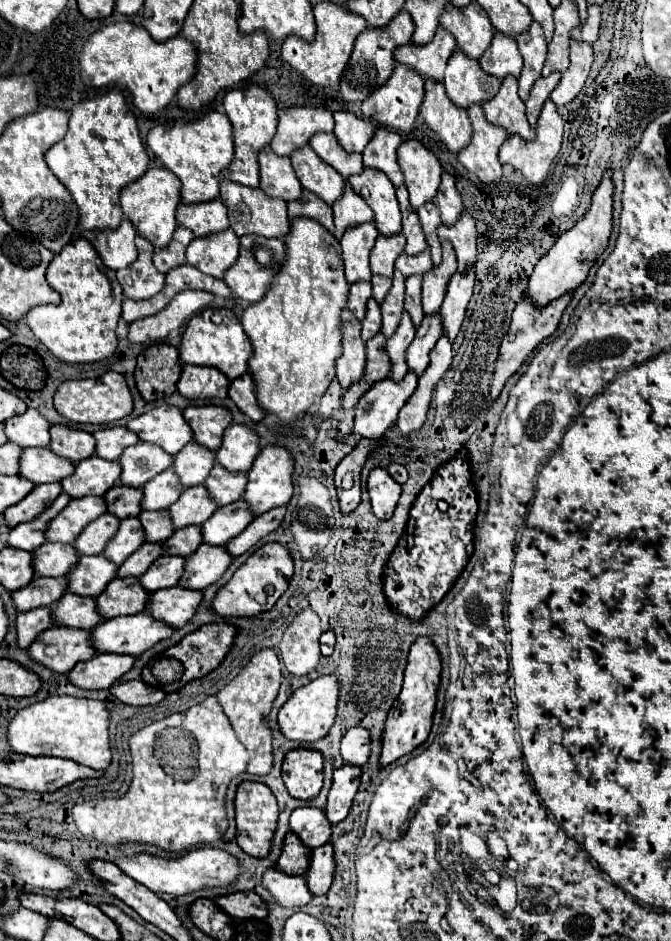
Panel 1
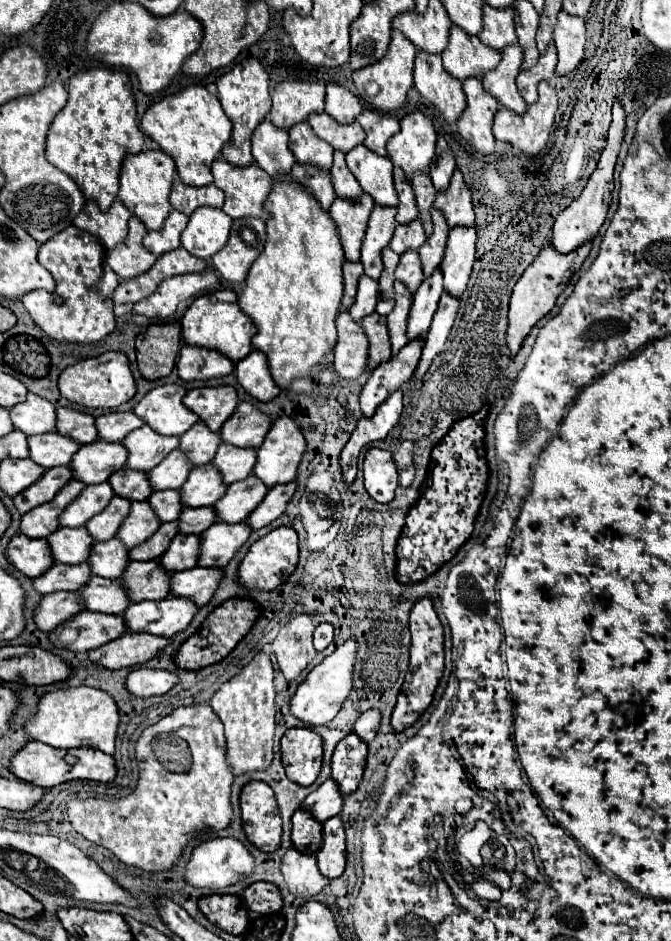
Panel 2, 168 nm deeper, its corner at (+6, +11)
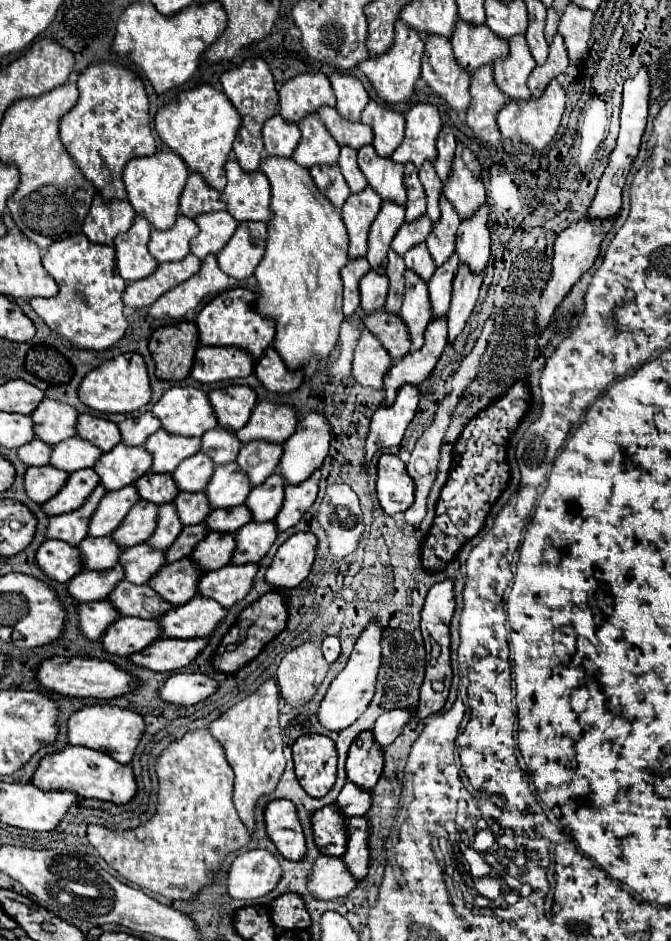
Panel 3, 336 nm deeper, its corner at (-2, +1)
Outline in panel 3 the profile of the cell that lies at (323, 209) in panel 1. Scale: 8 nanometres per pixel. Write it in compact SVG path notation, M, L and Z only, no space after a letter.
M336 165L334 167L312 167L310 175L312 175L318 191L322 195L326 195L336 209L342 209L344 201L350 195L350 189L348 189L340 169Z

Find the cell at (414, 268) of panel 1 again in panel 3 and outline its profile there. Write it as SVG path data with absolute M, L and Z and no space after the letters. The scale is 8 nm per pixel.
M422 215L422 219L418 219L418 223L404 223L398 229L396 237L392 239L392 249L398 255L404 255L408 249L424 243L430 233L432 233L432 223L430 223L428 215Z

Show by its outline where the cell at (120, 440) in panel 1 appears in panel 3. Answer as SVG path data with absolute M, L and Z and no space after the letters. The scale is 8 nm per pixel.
M144 413L140 417L118 423L118 429L122 433L122 443L128 447L136 447L142 445L146 437L150 437L160 429L160 421L152 413Z

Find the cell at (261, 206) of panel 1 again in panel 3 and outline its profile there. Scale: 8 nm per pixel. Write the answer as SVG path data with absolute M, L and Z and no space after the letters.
M230 159L224 167L228 185L220 199L228 205L228 213L238 221L268 221L270 211L270 183L262 171L242 171L240 165Z

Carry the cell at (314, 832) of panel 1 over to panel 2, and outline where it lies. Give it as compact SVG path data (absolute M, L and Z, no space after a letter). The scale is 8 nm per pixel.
M328 779L326 783L322 783L302 803L302 807L308 809L320 823L338 815L342 811L342 805L344 805L344 797L342 797L334 779Z

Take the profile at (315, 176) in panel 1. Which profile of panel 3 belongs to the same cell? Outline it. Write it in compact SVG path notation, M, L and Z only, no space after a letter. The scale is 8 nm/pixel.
M316 113L302 119L302 123L298 127L302 131L302 139L300 139L300 143L292 155L292 159L298 165L310 169L314 165L338 163L340 147L328 135L326 127L322 127L322 121L316 117Z

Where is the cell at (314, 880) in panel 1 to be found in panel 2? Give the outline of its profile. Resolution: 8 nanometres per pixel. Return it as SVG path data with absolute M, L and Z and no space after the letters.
M332 817L324 823L324 841L318 851L320 873L328 879L336 879L346 869L346 835L340 817Z

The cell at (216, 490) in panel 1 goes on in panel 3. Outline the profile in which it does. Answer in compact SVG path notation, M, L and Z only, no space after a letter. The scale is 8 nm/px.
M246 443L240 449L236 463L248 475L250 485L258 487L276 471L280 455L282 455L280 445L270 447L270 443Z

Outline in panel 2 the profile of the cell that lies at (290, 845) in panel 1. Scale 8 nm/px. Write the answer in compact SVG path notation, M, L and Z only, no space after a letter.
M298 809L292 817L294 829L292 829L292 841L296 849L310 851L316 853L322 847L322 823L314 821L314 817L310 817L310 813L306 813L306 809Z

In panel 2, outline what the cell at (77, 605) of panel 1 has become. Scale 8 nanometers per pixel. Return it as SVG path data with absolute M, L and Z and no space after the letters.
M92 577L86 587L78 591L84 597L84 605L88 611L100 611L100 613L124 613L130 605L130 599L126 597L126 591L122 589L120 579L104 579L104 577Z

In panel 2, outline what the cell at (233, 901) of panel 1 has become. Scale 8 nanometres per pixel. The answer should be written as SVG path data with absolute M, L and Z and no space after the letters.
M254 883L244 893L242 899L250 911L268 915L282 909L282 893L274 883Z

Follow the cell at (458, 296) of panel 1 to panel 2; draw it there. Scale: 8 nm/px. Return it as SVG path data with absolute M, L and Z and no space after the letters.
M454 227L448 233L446 253L442 259L444 289L460 297L468 285L476 261L476 227Z

